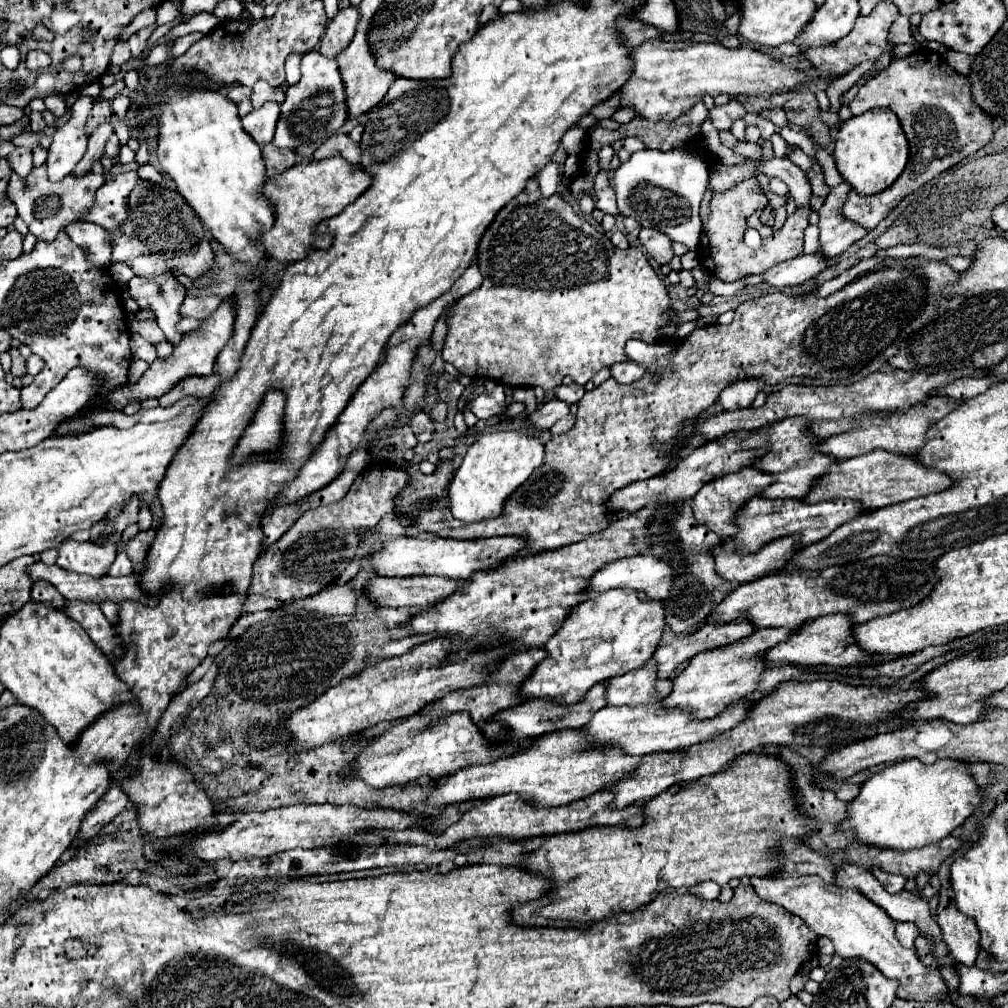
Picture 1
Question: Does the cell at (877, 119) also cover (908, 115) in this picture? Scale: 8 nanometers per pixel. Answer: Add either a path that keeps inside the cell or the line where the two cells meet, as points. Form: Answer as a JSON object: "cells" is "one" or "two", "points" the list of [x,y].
{"cells":"two","points":[[903,171],[908,164],[910,148],[897,114],[888,108],[879,108],[853,116]]}

